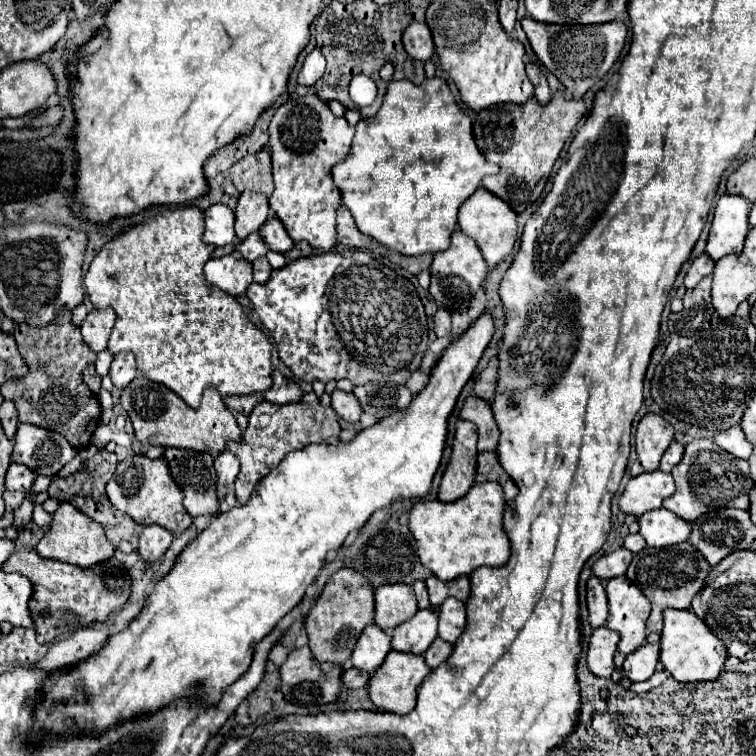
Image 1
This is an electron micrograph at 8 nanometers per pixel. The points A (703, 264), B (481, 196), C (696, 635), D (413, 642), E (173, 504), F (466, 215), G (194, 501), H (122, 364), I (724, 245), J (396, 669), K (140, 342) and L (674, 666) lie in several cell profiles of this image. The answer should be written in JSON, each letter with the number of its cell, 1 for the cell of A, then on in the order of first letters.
{"A":1,"B":2,"C":3,"D":4,"E":5,"F":2,"G":6,"H":7,"I":8,"J":9,"K":10,"L":3}

